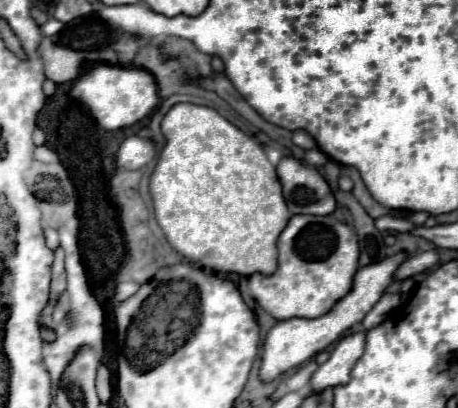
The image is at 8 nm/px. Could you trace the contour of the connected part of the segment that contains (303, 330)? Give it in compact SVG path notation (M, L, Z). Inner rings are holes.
M397 252L393 256L383 258L381 262L373 262L367 264L363 268L357 270L355 280L353 280L353 288L349 290L347 296L343 296L335 306L333 312L327 312L325 316L307 320L307 318L289 318L289 320L281 320L277 322L265 336L265 346L263 346L263 362L261 362L261 370L259 376L261 380L273 380L277 376L281 376L283 372L303 364L305 360L313 358L317 352L321 352L323 348L327 348L329 344L333 344L335 340L341 338L343 332L347 332L349 328L353 328L355 324L359 324L365 314L379 302L379 298L385 294L385 290L391 286L391 282L395 280L395 272L397 268L409 258L407 252Z

